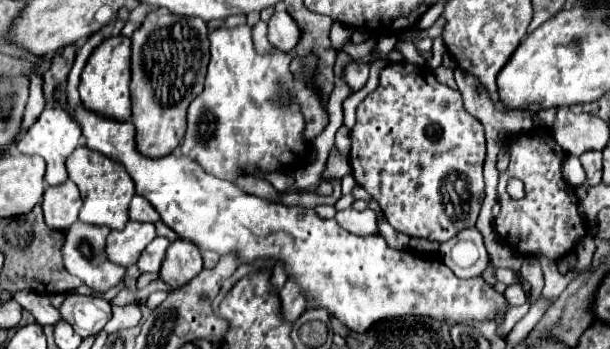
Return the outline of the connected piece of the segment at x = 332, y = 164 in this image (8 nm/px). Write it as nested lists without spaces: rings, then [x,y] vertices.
[[[335,147],[331,149],[331,155],[329,155],[329,161],[327,161],[327,169],[323,173],[323,179],[331,179],[331,177],[345,177],[351,173],[351,165],[349,165],[349,159],[345,155],[341,155]]]

